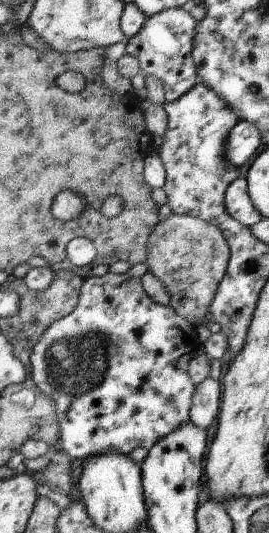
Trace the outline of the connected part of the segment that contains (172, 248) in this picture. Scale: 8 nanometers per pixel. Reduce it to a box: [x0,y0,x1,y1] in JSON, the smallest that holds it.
[147,213,230,328]

